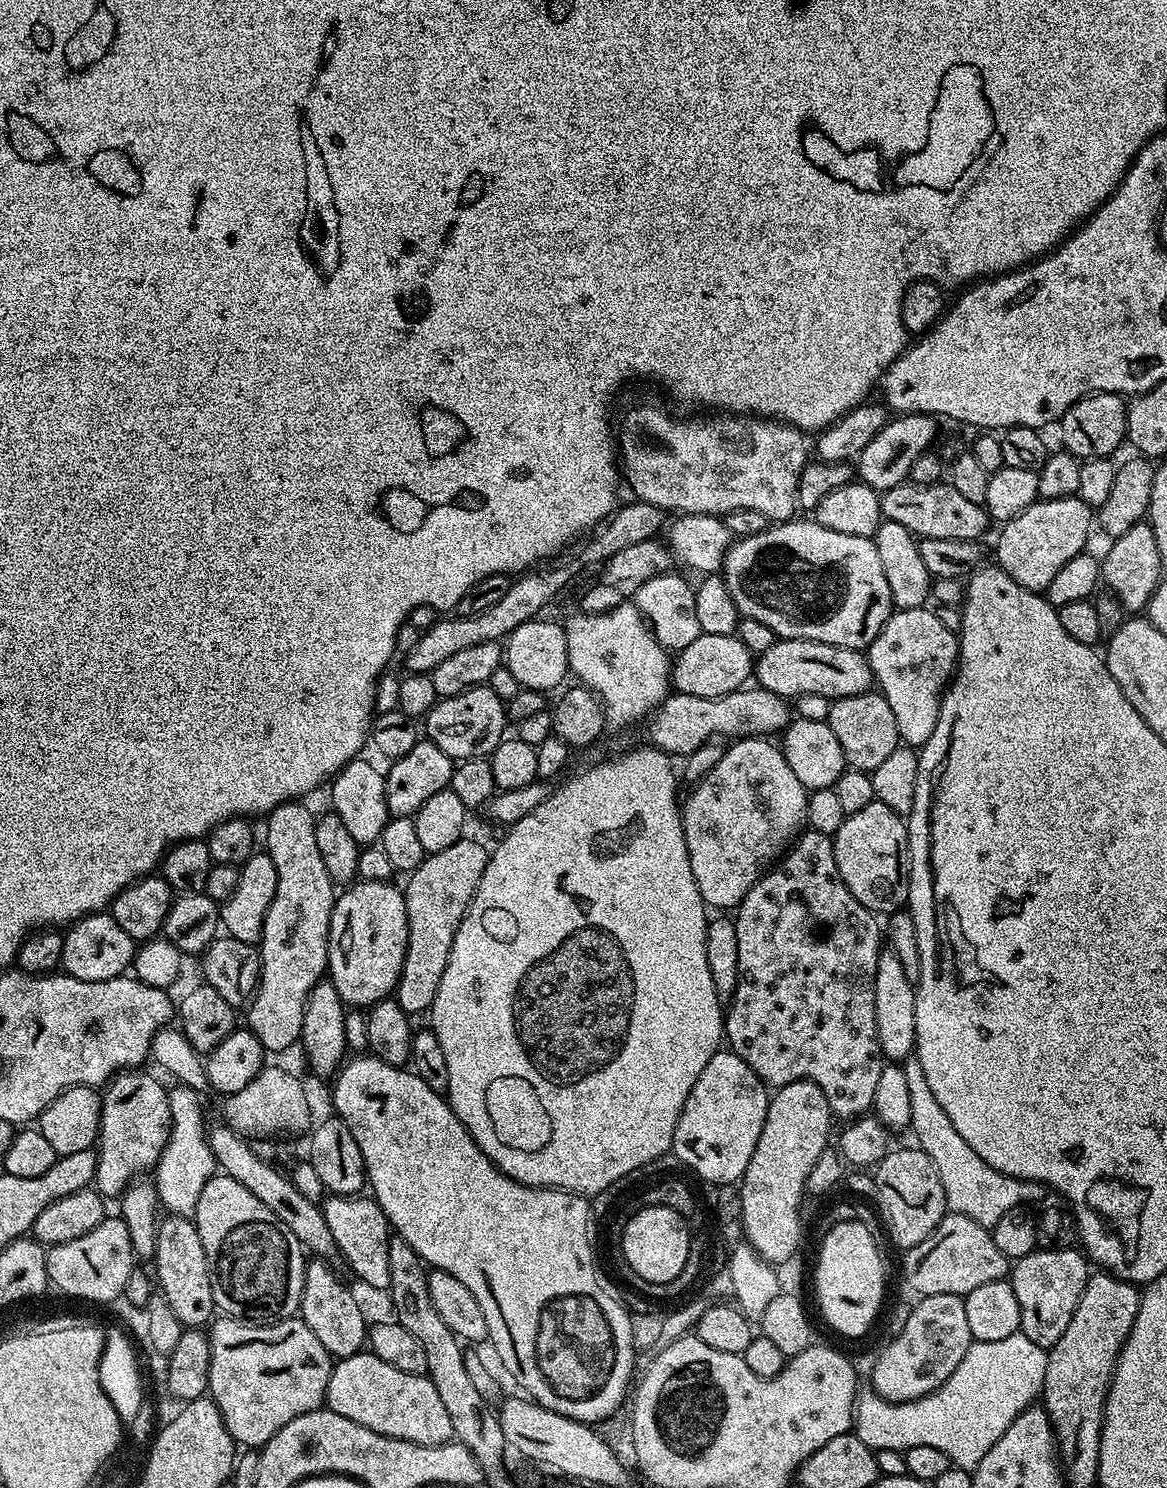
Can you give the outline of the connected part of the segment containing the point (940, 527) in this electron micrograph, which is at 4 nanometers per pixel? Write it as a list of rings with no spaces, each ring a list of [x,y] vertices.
[[[905,482],[884,492],[880,499],[881,515],[890,521],[898,522],[899,525],[906,526],[912,534],[918,538],[942,538],[960,541],[981,539],[988,524],[990,517],[987,509],[983,505],[969,502],[950,482],[932,482],[928,487],[922,482]]]

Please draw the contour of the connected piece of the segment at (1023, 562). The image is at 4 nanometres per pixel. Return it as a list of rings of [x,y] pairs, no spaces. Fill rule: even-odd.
[[[1077,495],[1053,500],[1038,498],[1026,506],[1018,518],[1007,521],[1001,528],[1004,529],[996,540],[995,563],[1003,572],[1010,574],[1018,586],[1031,592],[1043,593],[1050,582],[1054,582],[1058,570],[1062,570],[1070,558],[1089,547],[1088,531],[1094,528],[1094,512]]]

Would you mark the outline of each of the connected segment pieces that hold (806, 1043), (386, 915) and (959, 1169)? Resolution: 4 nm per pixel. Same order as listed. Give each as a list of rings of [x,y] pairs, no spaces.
[[[811,830],[805,831],[779,861],[778,866],[773,867],[748,891],[740,907],[735,909],[734,919],[738,930],[738,986],[727,1005],[724,1021],[727,1043],[732,1043],[729,1044],[731,1051],[737,1052],[748,1063],[750,1070],[754,1070],[758,1078],[773,1089],[799,1080],[814,1082],[822,1090],[822,1094],[826,1094],[826,1102],[837,1121],[851,1122],[867,1113],[872,1108],[874,1090],[878,1087],[878,1078],[882,1078],[886,1063],[884,1053],[880,1050],[878,1026],[874,1018],[874,978],[882,951],[882,924],[881,921],[880,924],[876,921],[879,919],[873,912],[866,910],[866,906],[858,902],[858,898],[854,898],[854,894],[850,894],[850,890],[846,890],[834,862],[832,837]]]
[[[361,879],[345,887],[332,907],[328,935],[328,970],[345,1005],[367,1010],[395,993],[408,945],[404,893],[386,880]]]
[[[914,1054],[902,1062],[902,1070],[906,1074],[910,1097],[909,1127],[911,1131],[914,1130],[917,1147],[927,1154],[938,1170],[949,1211],[966,1214],[983,1228],[991,1230],[1007,1210],[1031,1204],[1030,1202],[1036,1204],[1047,1197],[1048,1190],[1043,1184],[1015,1180],[1012,1176],[1004,1176],[988,1163],[982,1162],[978,1154],[959,1137],[958,1130],[954,1129],[942,1106],[935,1101],[934,1094],[927,1085],[922,1064]]]

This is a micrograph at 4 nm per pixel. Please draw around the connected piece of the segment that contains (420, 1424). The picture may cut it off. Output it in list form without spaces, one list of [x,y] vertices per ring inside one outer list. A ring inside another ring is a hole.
[[[361,1350],[352,1356],[337,1359],[332,1365],[330,1382],[328,1383],[327,1407],[332,1408],[342,1418],[350,1418],[350,1422],[358,1422],[370,1430],[383,1436],[393,1436],[415,1444],[446,1444],[453,1439],[450,1417],[446,1412],[438,1391],[428,1376],[415,1376],[398,1370],[382,1358],[373,1356],[371,1351]]]

